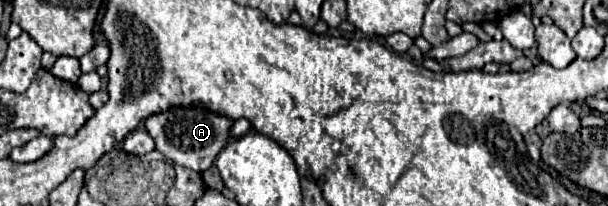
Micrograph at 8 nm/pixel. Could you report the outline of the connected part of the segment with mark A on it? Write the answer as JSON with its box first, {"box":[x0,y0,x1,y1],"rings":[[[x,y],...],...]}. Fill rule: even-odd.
{"box":[144,106,234,172],"rings":[[[174,106],[166,112],[152,114],[150,118],[144,120],[144,126],[148,134],[154,138],[156,148],[172,162],[196,172],[204,172],[214,164],[214,158],[230,140],[232,124],[234,120],[216,114],[204,106],[186,106],[186,108]]]}

